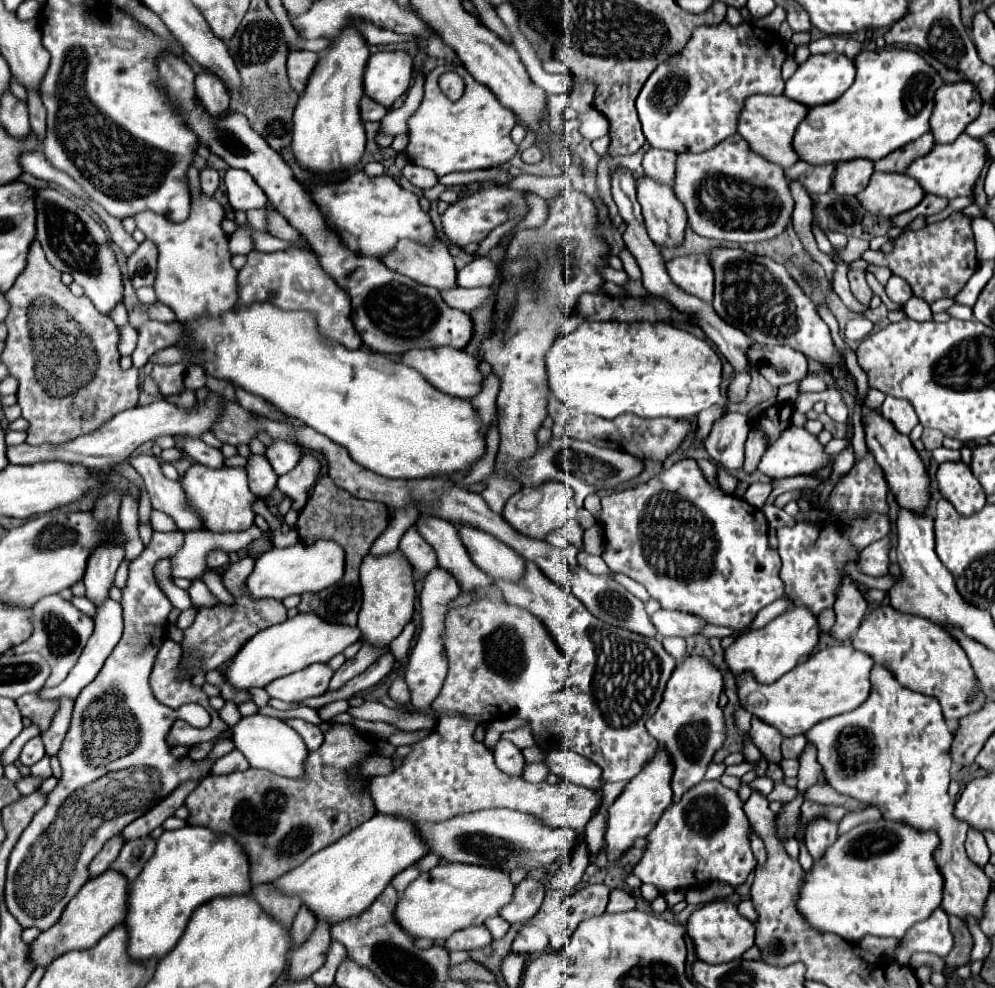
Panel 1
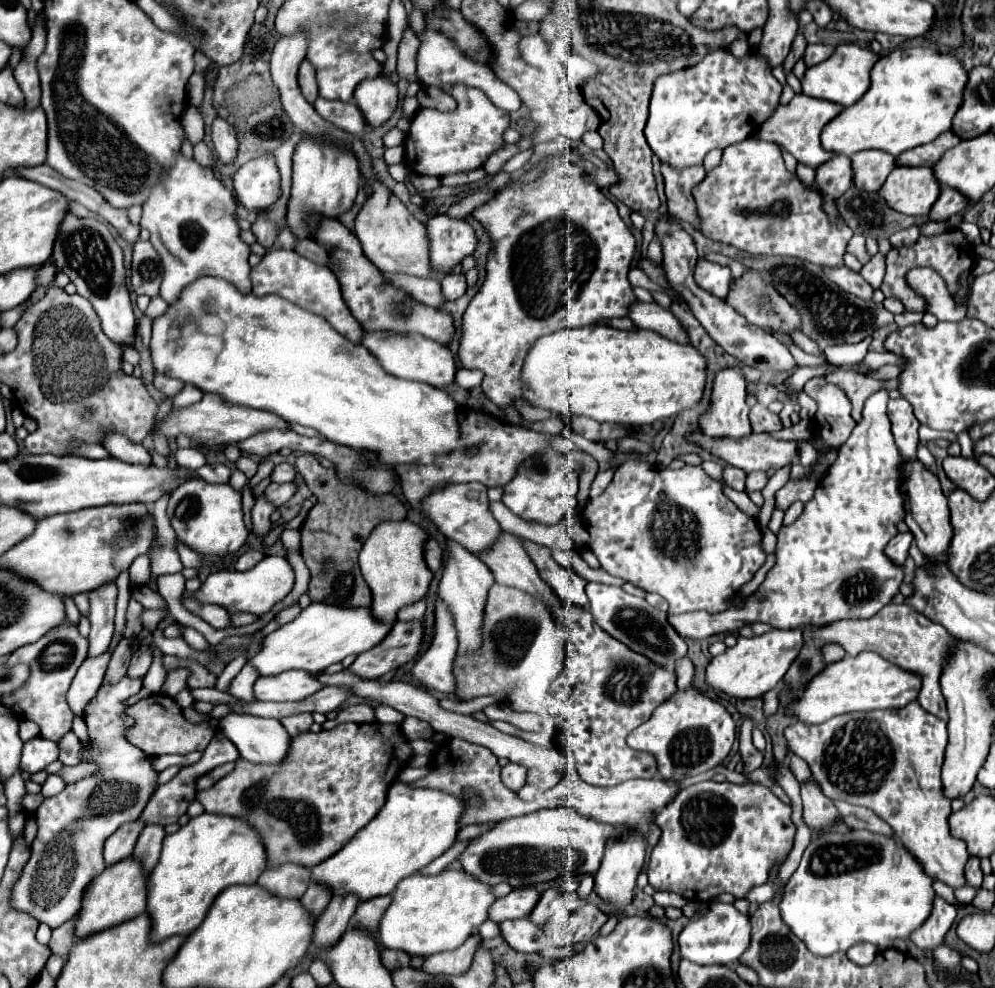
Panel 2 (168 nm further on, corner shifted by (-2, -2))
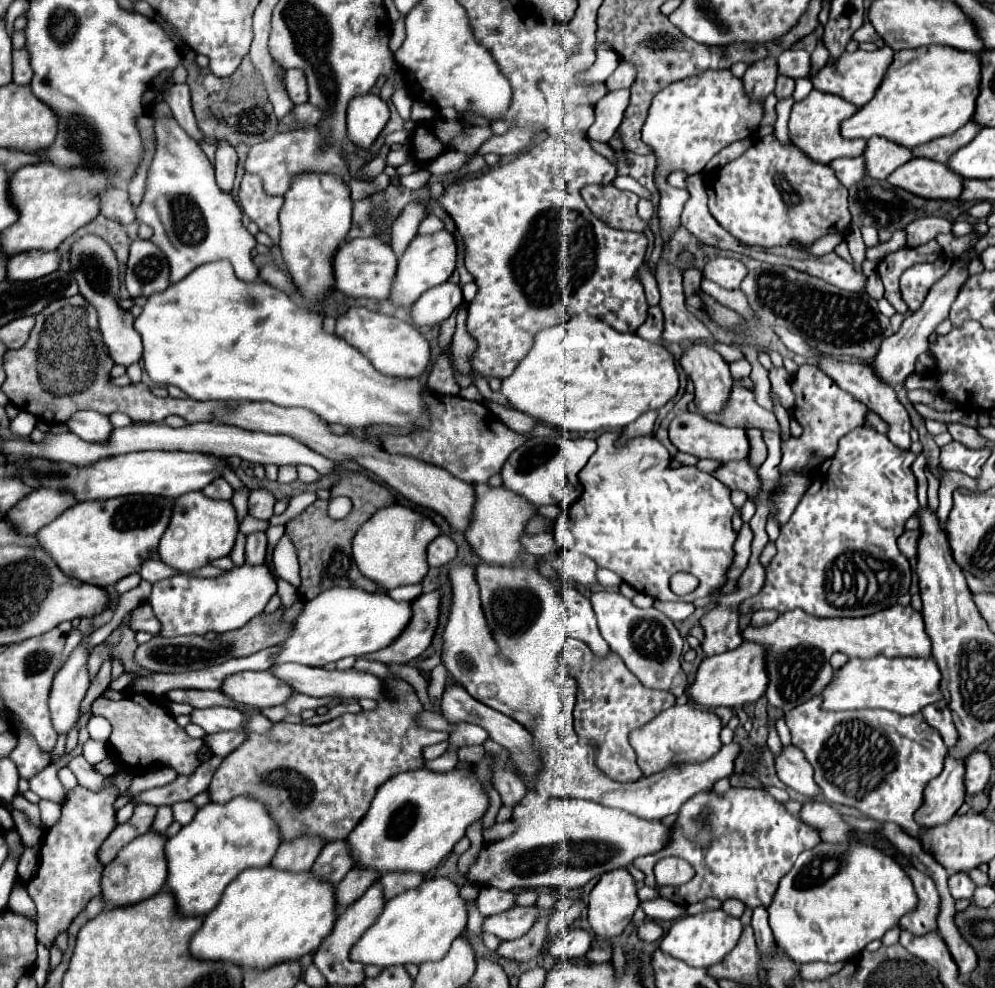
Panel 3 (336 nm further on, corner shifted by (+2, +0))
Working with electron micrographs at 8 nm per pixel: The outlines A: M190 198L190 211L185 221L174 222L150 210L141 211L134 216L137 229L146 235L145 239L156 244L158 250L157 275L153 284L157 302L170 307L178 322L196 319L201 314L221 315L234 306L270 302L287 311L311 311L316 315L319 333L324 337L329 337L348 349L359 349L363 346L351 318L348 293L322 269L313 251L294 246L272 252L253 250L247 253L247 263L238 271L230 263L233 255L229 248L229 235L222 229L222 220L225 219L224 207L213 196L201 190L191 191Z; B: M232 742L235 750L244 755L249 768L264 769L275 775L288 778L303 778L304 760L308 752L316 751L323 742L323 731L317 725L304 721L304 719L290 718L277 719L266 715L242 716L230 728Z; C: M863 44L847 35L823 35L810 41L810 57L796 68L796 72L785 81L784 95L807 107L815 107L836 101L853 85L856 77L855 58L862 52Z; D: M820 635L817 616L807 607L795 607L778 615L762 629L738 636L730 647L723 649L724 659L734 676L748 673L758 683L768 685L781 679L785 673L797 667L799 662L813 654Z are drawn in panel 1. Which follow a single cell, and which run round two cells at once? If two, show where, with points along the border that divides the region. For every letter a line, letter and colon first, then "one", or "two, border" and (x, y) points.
A: two, border (239, 271), (237, 273), (237, 305)
B: two, border (285, 721), (299, 735), (308, 751)
C: two, border (810, 55), (840, 52), (854, 59)
D: one

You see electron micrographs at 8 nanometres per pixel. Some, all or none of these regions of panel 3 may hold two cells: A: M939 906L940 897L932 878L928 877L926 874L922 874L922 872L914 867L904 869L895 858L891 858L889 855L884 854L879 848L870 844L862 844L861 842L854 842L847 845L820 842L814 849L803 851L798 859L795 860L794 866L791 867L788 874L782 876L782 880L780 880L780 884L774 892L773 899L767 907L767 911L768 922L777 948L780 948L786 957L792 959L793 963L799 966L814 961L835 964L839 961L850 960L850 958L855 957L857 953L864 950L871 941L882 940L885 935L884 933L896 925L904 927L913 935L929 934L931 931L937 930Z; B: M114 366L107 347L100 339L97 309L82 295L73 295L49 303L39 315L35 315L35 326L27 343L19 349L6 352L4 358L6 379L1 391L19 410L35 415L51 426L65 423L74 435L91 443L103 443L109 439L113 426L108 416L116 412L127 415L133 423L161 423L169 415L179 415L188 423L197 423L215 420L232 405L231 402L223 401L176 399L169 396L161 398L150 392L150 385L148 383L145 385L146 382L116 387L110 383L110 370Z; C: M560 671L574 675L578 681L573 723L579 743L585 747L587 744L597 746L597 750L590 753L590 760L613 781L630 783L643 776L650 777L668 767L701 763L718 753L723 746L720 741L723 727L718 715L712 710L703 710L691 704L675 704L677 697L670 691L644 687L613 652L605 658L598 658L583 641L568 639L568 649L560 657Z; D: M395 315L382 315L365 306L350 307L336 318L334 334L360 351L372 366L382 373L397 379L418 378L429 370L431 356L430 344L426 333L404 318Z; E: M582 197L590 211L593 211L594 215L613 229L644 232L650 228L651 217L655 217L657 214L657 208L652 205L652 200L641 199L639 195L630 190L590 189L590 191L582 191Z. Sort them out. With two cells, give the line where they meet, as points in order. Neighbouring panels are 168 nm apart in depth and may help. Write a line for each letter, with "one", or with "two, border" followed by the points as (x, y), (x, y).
A: two, border (906, 869), (905, 872), (911, 881), (917, 901), (915, 906), (898, 921), (900, 924)
B: two, border (107, 416), (95, 410), (81, 409), (74, 412), (65, 422)
C: two, border (674, 704), (628, 735), (628, 741), (643, 775)
D: one
E: two, border (641, 199), (636, 204), (636, 212), (648, 221)

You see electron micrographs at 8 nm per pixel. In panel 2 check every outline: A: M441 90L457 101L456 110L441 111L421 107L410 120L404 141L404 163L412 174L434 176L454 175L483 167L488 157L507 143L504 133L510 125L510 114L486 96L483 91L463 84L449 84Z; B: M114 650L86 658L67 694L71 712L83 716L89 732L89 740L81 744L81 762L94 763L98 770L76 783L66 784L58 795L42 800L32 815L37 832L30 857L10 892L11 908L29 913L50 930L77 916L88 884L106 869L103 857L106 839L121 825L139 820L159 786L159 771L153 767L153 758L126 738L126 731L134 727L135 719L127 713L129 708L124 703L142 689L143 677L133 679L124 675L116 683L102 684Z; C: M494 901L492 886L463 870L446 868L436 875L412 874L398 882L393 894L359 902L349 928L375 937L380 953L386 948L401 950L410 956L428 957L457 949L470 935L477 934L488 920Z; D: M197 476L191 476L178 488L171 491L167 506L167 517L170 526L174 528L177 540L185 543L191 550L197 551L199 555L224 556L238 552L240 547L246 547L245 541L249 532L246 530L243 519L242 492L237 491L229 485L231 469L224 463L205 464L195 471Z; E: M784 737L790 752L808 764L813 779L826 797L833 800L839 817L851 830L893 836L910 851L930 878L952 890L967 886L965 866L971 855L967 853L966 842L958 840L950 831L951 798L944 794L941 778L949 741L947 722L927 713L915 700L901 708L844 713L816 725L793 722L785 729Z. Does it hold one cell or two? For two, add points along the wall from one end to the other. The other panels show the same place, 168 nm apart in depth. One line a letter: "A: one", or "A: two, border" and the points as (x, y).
A: one
B: two, border (102, 685), (85, 705), (83, 715)
C: two, border (393, 894), (390, 903), (378, 921), (378, 939), (385, 947)
D: two, border (197, 476), (211, 483), (228, 483)
E: two, border (833, 800), (846, 800), (852, 804), (860, 804), (871, 809), (889, 826), (893, 835)

